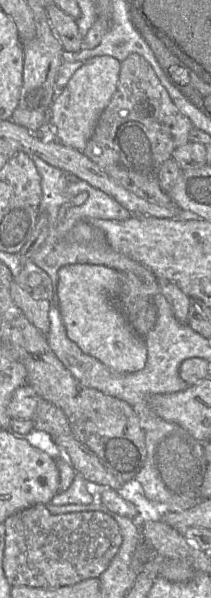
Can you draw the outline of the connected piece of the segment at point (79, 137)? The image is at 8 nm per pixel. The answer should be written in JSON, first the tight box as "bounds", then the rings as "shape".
{"bounds":[49,55,121,151],"shape":[[[107,55],[94,56],[84,61],[62,91],[58,91],[49,110],[49,122],[58,141],[83,151],[93,134],[97,121],[116,91],[121,62]]]}

